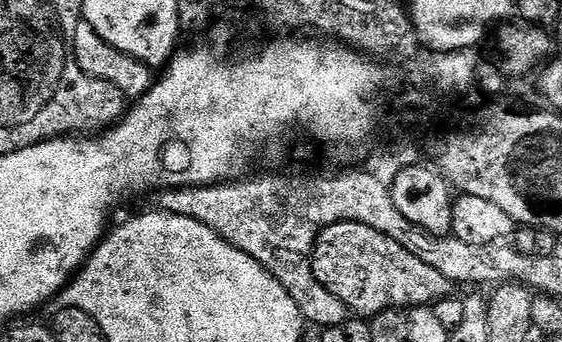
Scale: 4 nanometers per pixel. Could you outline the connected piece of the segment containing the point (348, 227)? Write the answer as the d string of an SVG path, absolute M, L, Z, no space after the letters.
M336 221L325 226L313 245L311 260L319 283L357 315L372 315L390 307L432 306L450 294L451 282L443 271L359 221Z

